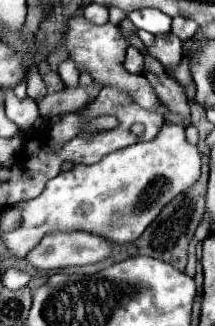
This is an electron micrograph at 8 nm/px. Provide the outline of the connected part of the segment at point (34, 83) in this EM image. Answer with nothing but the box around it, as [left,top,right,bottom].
[28,63,48,101]

